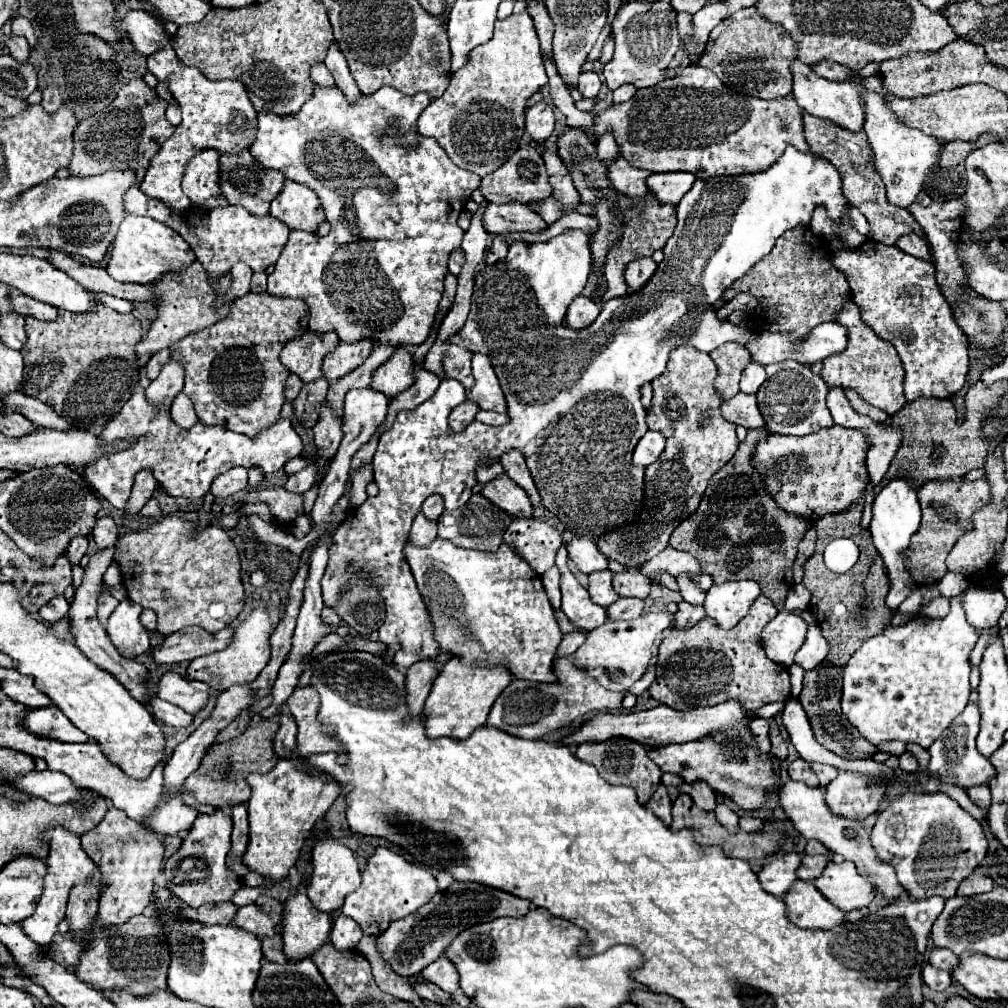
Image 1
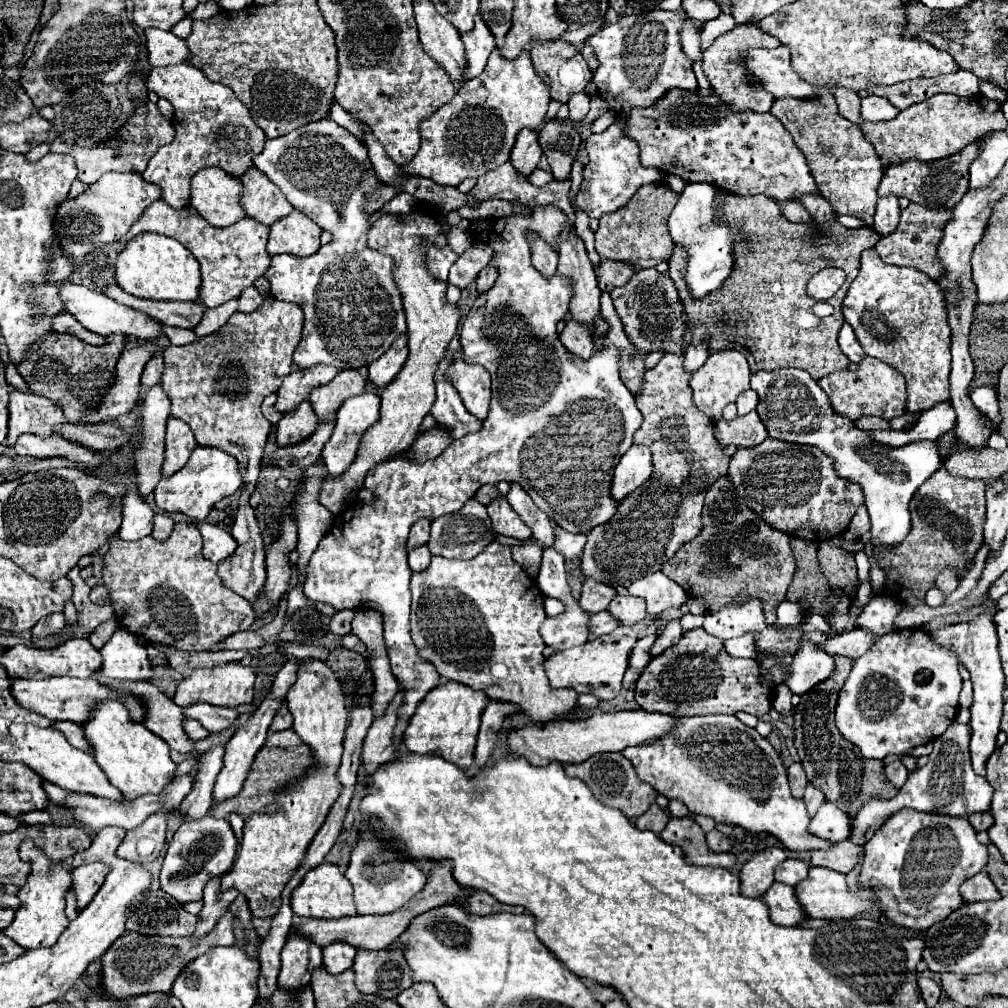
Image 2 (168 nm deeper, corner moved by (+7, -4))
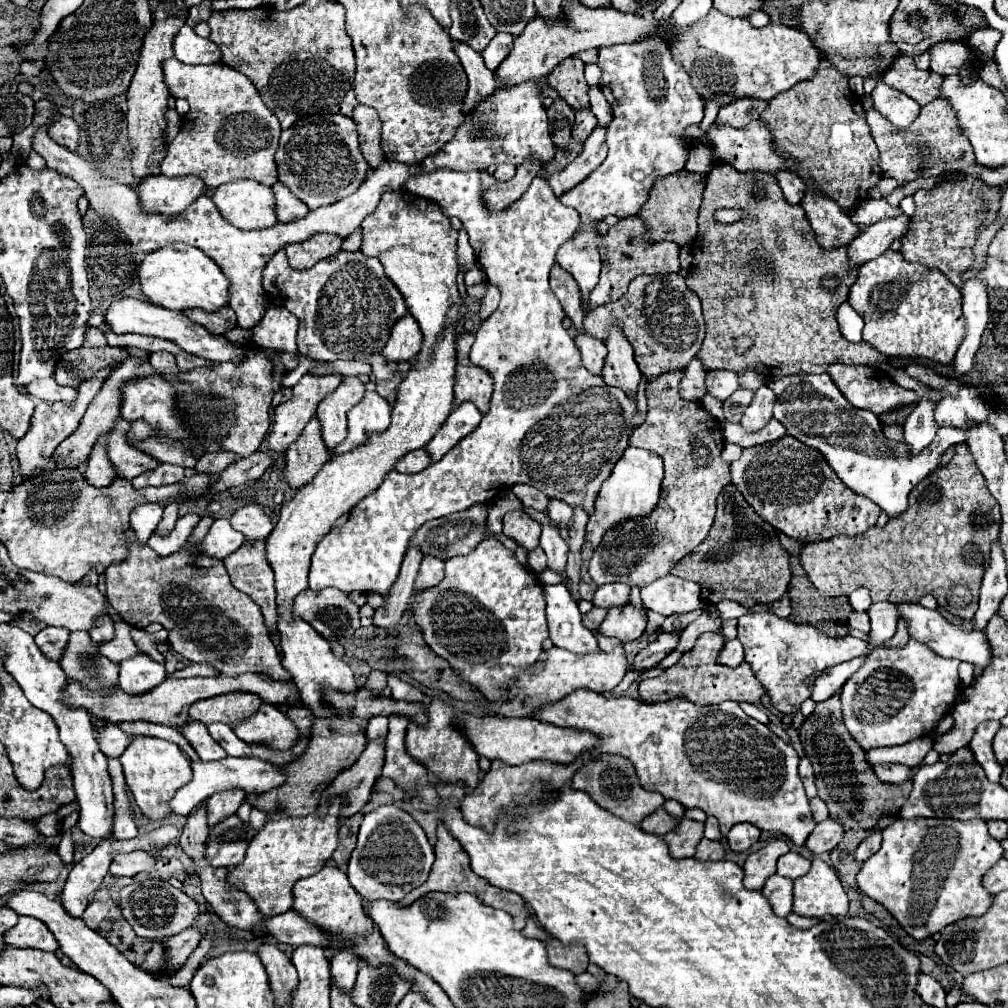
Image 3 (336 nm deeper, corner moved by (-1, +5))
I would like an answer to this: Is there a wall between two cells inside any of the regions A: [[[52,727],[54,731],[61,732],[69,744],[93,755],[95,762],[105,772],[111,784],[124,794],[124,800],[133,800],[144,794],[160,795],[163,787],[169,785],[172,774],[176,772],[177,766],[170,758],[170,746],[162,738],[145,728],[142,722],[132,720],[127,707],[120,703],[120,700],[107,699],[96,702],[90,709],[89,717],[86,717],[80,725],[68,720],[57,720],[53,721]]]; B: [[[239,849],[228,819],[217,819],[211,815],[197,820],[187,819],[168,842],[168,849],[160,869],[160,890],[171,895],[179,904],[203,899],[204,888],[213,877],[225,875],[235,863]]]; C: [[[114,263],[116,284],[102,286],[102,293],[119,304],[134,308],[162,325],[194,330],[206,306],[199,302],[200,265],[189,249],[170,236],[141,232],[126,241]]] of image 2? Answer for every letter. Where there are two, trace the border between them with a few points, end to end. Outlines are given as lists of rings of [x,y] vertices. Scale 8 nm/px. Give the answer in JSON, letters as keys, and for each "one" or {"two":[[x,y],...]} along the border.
{"A":{"two":[[80,725],[79,727],[85,741],[89,745],[90,751]]},"B":"one","C":{"two":[[115,284],[138,297],[198,301]]}}

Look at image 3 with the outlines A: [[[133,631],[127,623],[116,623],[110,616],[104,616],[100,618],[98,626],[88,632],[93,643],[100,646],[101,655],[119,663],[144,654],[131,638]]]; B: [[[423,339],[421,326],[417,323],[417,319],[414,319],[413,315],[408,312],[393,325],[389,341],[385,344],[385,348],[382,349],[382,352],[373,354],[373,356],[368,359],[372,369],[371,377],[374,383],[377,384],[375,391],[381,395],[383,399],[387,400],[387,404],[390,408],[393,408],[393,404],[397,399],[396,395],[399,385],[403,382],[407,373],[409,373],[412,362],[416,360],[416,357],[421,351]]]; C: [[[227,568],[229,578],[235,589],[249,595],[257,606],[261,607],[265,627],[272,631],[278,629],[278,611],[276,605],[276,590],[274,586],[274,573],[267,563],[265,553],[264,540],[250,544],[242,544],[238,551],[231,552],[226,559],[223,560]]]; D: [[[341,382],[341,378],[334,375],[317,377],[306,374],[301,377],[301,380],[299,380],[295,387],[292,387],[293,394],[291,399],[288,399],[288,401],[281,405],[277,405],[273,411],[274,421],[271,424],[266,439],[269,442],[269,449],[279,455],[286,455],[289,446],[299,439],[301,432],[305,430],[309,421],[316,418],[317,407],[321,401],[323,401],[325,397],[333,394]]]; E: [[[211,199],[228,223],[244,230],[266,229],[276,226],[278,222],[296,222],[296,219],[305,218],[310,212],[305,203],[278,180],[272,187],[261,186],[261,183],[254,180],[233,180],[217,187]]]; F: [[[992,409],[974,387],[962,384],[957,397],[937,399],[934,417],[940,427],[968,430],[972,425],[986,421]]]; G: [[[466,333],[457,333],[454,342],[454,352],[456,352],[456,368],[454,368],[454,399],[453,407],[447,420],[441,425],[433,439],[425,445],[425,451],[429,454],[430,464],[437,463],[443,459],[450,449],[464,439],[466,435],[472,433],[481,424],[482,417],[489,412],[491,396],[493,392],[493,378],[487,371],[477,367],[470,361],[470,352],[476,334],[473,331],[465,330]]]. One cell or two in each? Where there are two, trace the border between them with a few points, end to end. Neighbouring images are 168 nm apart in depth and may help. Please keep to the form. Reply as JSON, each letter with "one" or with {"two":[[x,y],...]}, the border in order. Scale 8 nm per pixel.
{"A":{"two":[[115,622],[114,636],[99,645]]},"B":{"two":[[382,351],[388,359],[409,360],[411,362]]},"C":"one","D":"one","E":{"two":[[272,187],[275,201],[274,210],[278,221]]},"F":"one","G":{"two":[[454,408],[462,402],[469,401],[483,415]]}}

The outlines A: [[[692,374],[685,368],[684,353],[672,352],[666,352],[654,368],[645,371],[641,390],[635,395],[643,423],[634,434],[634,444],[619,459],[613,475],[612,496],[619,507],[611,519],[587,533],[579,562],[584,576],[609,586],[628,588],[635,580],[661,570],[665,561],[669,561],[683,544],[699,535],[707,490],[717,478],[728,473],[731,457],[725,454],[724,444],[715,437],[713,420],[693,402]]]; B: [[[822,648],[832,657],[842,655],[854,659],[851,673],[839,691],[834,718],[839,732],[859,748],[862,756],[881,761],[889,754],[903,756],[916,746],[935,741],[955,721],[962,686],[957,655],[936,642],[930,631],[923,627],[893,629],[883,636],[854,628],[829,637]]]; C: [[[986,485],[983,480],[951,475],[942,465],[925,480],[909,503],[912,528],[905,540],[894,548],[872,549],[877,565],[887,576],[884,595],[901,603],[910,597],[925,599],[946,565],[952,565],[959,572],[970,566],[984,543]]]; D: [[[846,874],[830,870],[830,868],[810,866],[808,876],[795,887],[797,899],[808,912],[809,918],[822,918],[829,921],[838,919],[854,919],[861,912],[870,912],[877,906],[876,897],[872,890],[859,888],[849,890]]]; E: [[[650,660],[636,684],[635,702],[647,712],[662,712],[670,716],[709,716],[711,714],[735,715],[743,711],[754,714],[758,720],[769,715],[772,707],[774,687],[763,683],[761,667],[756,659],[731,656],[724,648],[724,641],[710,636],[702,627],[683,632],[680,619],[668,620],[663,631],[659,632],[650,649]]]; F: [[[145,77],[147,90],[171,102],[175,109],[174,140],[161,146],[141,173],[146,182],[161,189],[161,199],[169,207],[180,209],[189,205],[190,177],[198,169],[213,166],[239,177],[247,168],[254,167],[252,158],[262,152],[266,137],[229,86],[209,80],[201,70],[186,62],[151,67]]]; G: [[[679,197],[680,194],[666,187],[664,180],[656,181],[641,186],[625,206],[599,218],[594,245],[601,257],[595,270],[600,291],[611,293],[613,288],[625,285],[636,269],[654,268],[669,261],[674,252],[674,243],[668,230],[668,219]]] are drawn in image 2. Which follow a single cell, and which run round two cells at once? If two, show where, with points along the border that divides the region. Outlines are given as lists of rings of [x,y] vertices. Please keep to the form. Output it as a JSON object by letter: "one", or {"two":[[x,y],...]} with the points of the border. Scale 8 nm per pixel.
{"A":{"two":[[634,443],[648,447],[651,452],[652,469],[649,477],[619,503]]},"B":{"two":[[878,636],[866,651],[854,659]]},"C":"one","D":"one","E":{"two":[[684,632],[675,643],[652,657]]},"F":"one","G":{"two":[[601,257],[629,263],[635,269]]}}

